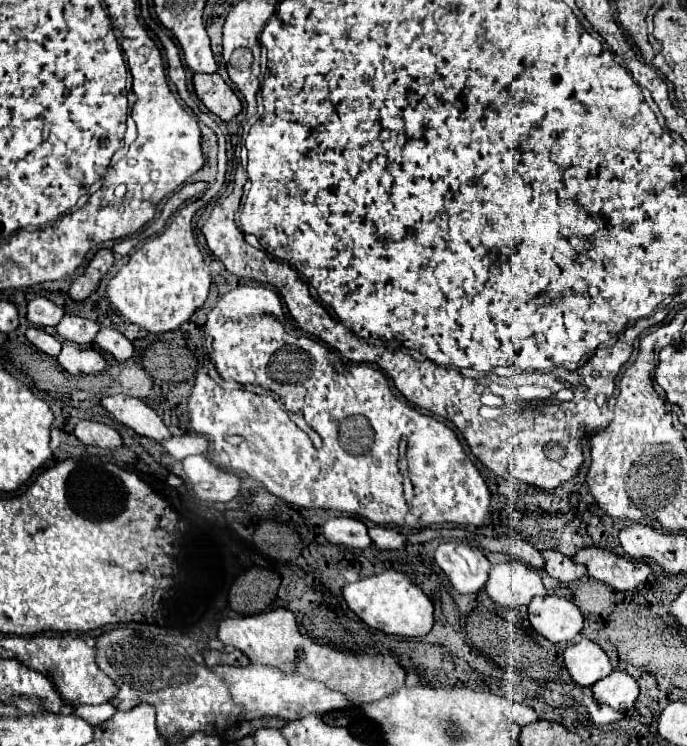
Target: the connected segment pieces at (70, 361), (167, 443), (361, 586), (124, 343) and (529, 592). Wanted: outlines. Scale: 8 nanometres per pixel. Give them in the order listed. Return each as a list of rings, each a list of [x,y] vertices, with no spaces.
[[[63,343],[63,349],[57,357],[57,363],[69,375],[85,375],[85,373],[99,373],[105,369],[105,359],[95,349],[81,349],[73,343]]]
[[[181,435],[181,437],[169,437],[161,441],[161,447],[175,459],[185,459],[189,455],[201,455],[207,451],[207,439],[201,435]]]
[[[385,571],[381,575],[365,577],[343,587],[343,599],[349,609],[369,627],[401,637],[423,637],[433,627],[433,603],[429,597],[399,571]]]
[[[101,327],[99,333],[95,335],[93,341],[99,349],[107,351],[109,355],[113,355],[117,361],[127,361],[133,355],[133,345],[131,341],[119,333],[117,329],[109,329],[109,327]]]
[[[505,561],[491,567],[485,591],[489,599],[501,607],[529,605],[533,597],[545,595],[545,587],[537,571],[529,569],[521,561]]]

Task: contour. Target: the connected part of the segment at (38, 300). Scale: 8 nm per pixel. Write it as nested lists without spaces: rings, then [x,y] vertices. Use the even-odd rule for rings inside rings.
[[[35,297],[27,303],[27,321],[35,327],[55,327],[63,315],[63,309],[45,297]]]

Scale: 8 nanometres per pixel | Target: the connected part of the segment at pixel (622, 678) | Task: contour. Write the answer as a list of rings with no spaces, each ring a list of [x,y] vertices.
[[[613,671],[609,677],[597,681],[591,691],[599,703],[607,703],[615,711],[631,709],[639,695],[637,681],[625,671]]]

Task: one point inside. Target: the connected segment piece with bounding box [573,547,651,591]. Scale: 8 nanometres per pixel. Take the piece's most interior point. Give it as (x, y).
(621, 573)

